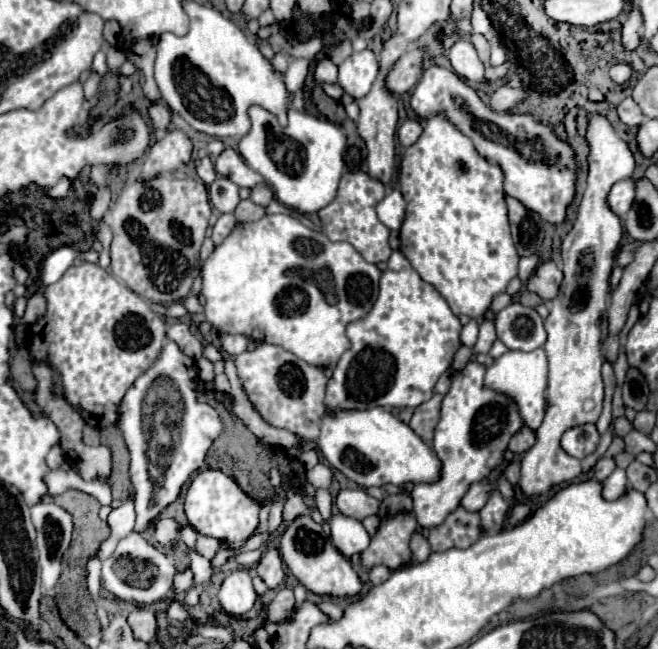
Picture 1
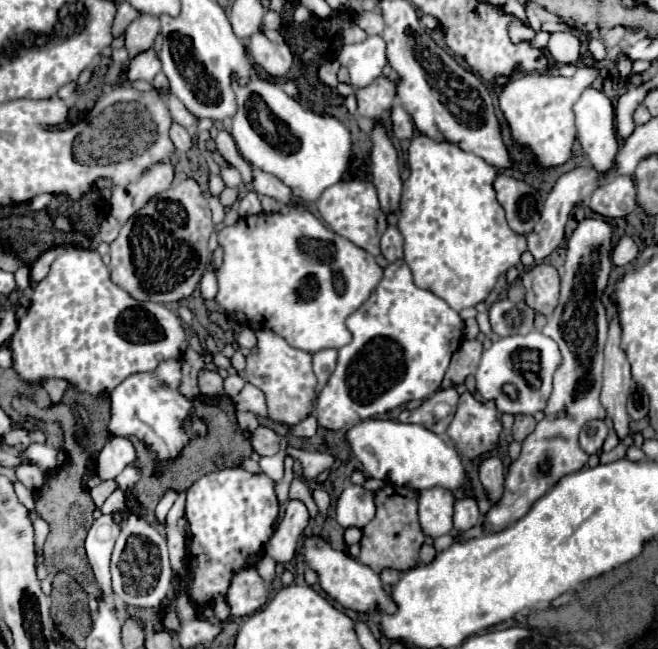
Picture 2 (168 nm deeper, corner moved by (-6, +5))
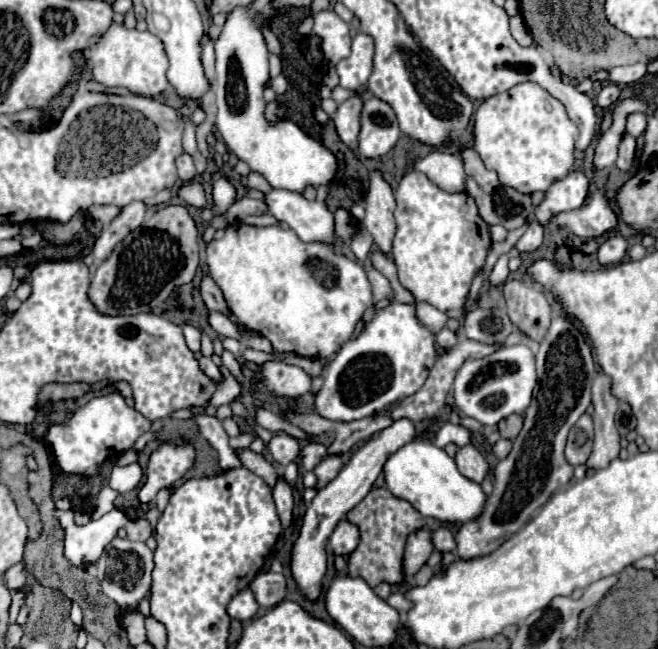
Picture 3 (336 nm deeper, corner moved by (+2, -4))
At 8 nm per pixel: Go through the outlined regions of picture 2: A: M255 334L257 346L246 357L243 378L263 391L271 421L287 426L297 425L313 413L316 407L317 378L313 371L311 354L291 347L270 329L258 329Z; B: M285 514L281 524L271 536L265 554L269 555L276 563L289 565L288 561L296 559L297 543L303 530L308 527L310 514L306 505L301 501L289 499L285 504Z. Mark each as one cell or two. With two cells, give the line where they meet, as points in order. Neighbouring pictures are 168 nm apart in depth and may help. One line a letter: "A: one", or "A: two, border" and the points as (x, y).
A: one
B: one

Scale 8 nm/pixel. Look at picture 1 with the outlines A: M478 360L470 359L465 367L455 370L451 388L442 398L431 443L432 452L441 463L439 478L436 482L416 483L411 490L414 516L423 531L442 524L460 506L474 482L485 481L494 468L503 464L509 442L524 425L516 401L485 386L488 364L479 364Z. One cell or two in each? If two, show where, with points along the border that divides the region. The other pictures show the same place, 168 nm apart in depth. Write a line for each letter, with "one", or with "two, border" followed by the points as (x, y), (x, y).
A: one

